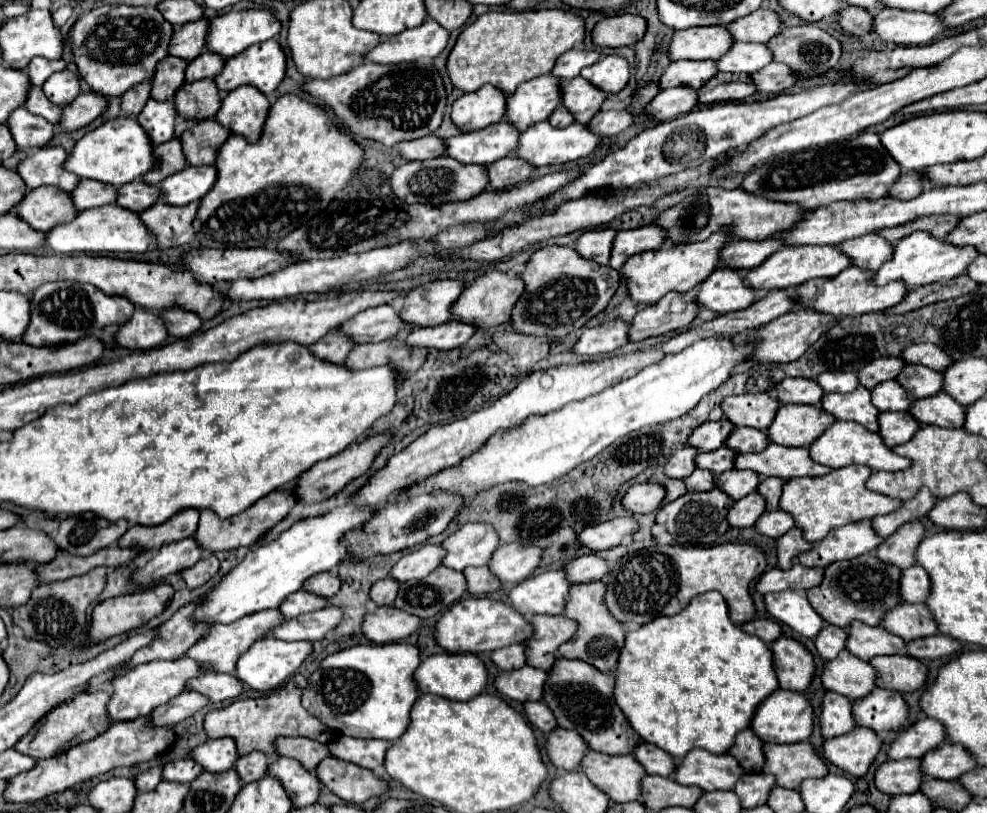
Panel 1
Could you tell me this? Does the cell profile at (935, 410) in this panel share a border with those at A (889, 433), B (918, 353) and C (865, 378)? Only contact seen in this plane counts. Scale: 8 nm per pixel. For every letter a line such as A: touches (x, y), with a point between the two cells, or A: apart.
A: touches (914, 417)
B: apart
C: apart

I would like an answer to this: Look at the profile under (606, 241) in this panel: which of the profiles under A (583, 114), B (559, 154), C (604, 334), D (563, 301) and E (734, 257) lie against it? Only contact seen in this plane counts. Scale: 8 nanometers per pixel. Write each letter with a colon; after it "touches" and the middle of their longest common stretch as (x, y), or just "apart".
A: apart
B: apart
C: apart
D: touches (588, 257)
E: apart

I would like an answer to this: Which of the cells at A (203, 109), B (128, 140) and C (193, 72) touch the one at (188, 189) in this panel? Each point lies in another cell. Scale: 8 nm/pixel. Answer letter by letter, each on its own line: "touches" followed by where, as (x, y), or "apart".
A: apart
B: apart
C: apart

